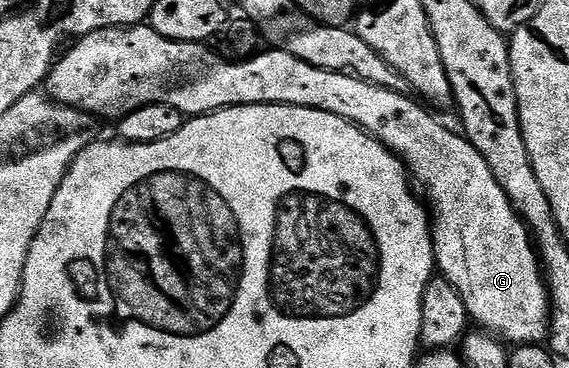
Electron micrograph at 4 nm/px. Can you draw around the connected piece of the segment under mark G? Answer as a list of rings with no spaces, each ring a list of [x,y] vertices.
[[[147,23],[90,33],[78,38],[72,44],[75,46],[52,65],[45,82],[46,96],[80,114],[92,113],[95,117],[112,119],[124,117],[146,105],[168,105],[188,118],[238,105],[300,105],[329,111],[329,115],[337,115],[363,129],[370,137],[376,137],[402,160],[414,184],[427,192],[435,264],[441,276],[454,287],[457,295],[461,295],[468,318],[474,324],[476,321],[482,332],[511,347],[535,347],[548,340],[551,299],[531,231],[509,203],[505,191],[501,191],[501,183],[493,179],[493,171],[489,171],[489,163],[481,159],[481,151],[477,151],[462,132],[446,129],[435,118],[438,116],[434,112],[410,101],[413,100],[410,96],[407,98],[398,90],[365,83],[353,79],[353,75],[317,69],[280,49],[268,48],[246,61],[226,61],[214,48],[207,46],[206,49],[197,41],[165,39]]]

